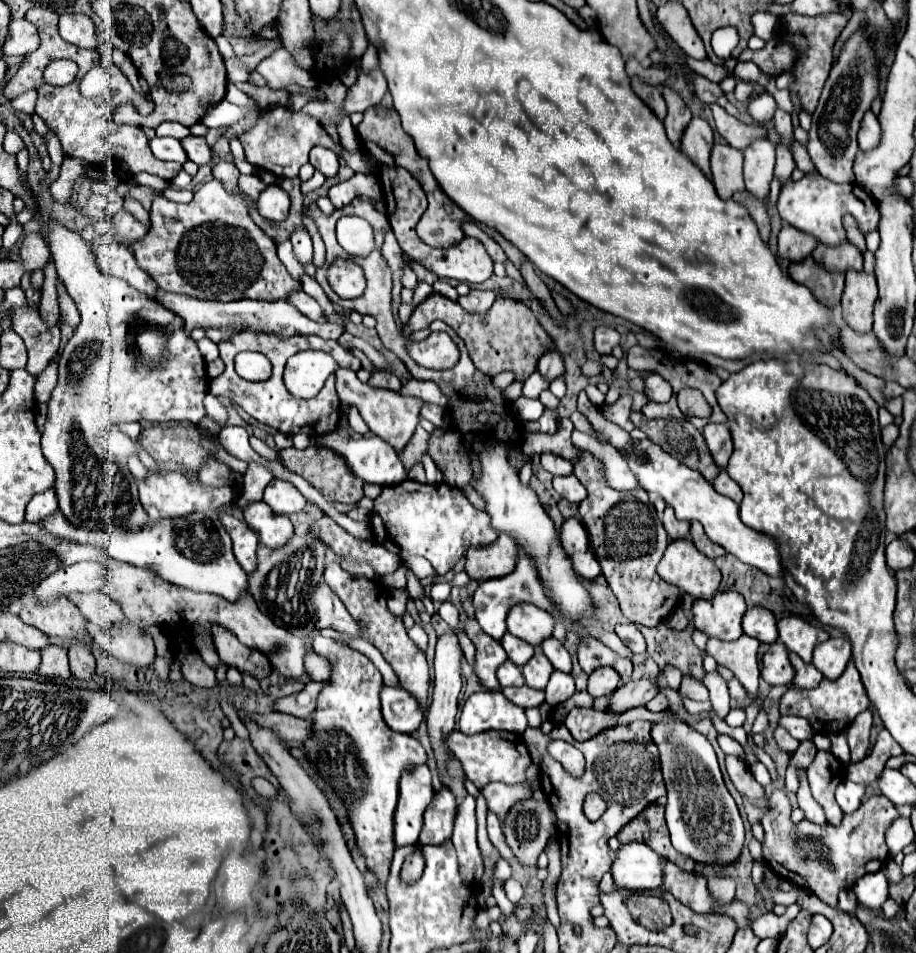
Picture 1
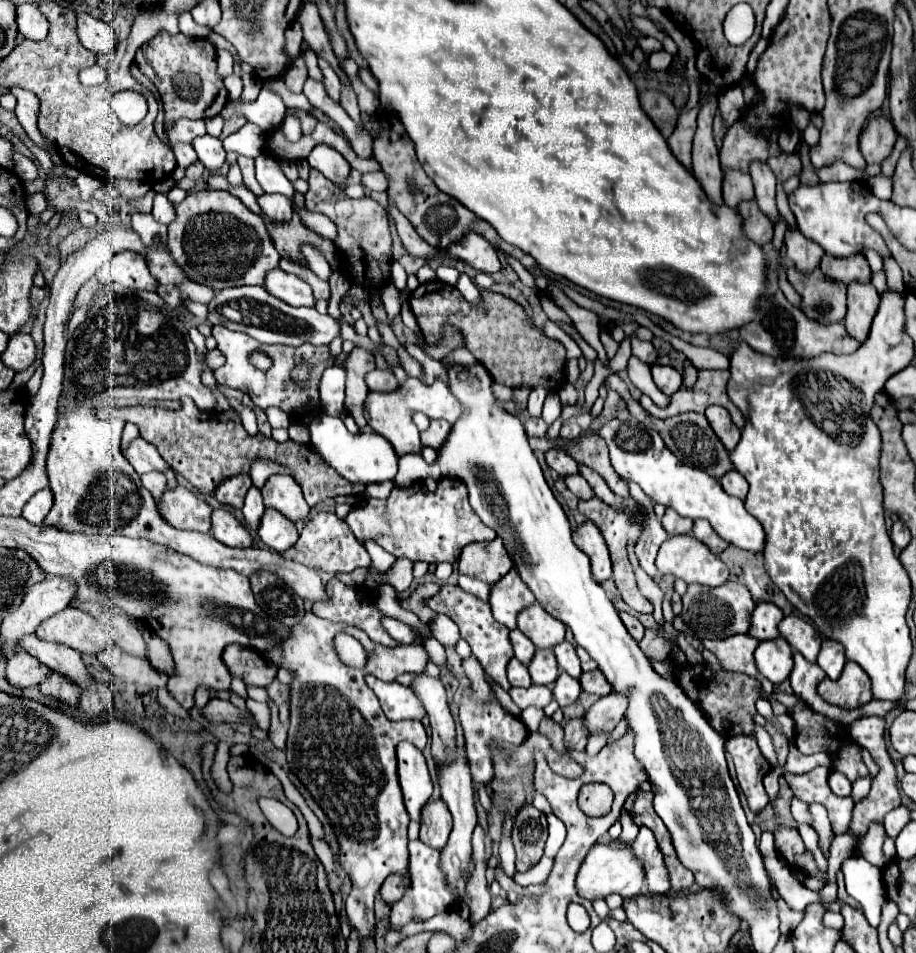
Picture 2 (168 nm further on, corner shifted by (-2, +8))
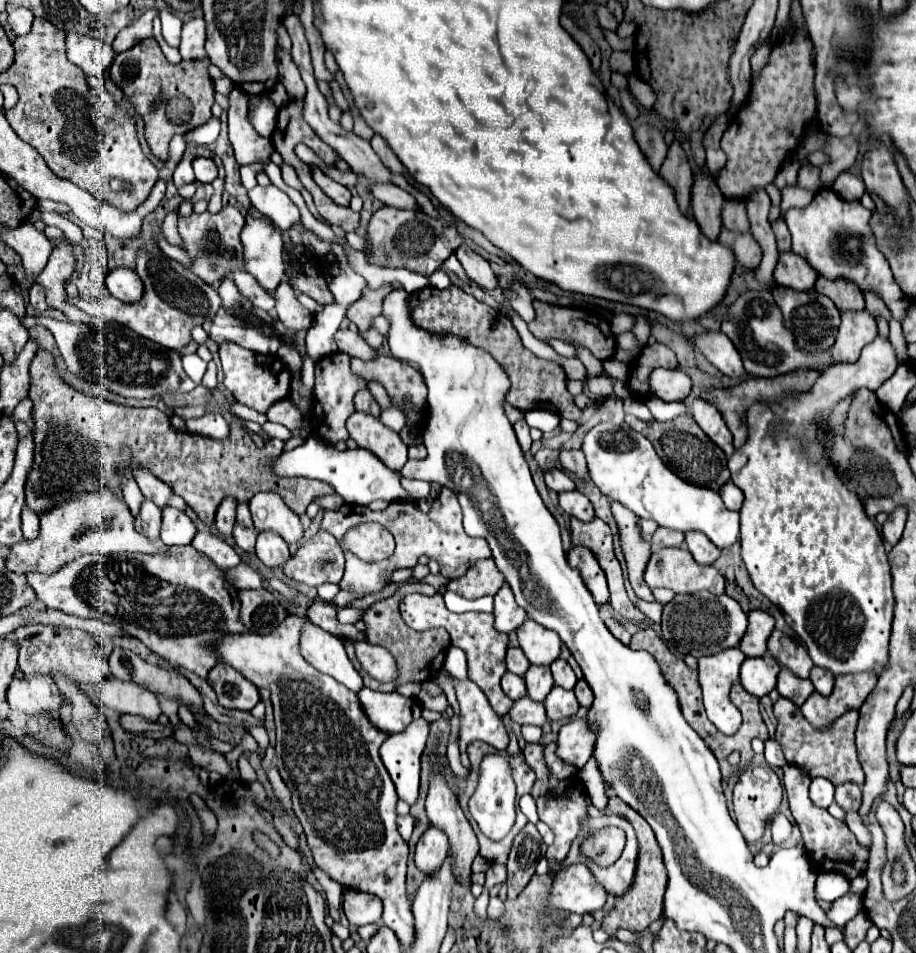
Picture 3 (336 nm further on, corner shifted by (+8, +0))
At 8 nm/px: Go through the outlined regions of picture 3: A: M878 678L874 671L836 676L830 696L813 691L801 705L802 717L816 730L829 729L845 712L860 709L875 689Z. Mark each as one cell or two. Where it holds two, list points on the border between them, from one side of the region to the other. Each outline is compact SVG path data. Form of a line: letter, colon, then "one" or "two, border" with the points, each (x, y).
A: one

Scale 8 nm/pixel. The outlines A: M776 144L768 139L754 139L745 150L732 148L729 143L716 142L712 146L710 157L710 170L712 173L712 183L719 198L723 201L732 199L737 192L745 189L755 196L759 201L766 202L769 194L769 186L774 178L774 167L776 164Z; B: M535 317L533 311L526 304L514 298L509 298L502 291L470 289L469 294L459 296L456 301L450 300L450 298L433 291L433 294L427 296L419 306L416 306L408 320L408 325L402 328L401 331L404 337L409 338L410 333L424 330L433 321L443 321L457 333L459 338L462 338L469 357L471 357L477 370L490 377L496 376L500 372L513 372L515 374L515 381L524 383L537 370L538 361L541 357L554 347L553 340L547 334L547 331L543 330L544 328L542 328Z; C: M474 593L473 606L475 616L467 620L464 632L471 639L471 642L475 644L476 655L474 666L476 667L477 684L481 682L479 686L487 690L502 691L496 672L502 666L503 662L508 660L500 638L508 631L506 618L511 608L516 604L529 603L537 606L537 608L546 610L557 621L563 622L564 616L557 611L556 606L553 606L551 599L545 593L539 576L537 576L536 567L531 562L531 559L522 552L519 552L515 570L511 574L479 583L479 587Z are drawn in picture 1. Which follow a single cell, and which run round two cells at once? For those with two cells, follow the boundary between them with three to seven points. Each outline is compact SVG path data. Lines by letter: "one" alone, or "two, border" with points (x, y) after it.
A: two, border (743, 151), (742, 174), (743, 183), (746, 188)
B: two, border (502, 294), (482, 316), (467, 311), (456, 302)
C: two, border (474, 617), (477, 624), (484, 631), (499, 640)

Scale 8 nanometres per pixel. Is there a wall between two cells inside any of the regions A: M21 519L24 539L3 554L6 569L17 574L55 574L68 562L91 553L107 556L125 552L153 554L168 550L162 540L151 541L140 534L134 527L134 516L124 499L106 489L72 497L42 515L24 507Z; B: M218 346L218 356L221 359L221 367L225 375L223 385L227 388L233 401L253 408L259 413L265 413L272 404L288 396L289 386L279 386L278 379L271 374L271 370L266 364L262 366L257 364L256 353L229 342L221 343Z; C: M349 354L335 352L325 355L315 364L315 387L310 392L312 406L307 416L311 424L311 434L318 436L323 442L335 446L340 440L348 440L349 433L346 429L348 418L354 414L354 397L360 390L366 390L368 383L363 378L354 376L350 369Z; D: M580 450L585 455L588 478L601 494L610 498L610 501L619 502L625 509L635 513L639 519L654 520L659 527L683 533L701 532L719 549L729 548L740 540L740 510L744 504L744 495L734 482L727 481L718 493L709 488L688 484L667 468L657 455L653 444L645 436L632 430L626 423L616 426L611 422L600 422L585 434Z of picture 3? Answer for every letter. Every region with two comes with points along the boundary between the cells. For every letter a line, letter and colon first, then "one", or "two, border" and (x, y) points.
A: two, border (40, 515), (38, 535), (34, 539), (24, 540)
B: one
C: one
D: two, border (718, 492), (727, 508), (739, 512)

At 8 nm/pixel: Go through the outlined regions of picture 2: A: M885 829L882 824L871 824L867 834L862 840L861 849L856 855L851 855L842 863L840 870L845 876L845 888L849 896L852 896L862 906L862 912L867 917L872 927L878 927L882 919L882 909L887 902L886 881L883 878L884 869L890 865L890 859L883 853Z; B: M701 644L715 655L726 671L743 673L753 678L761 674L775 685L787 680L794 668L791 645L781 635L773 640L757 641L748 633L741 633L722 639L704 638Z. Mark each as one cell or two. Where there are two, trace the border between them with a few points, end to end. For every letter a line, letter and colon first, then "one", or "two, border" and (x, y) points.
A: two, border (856, 854), (870, 862), (883, 869)
B: two, border (759, 641), (753, 652), (753, 657), (760, 673)

